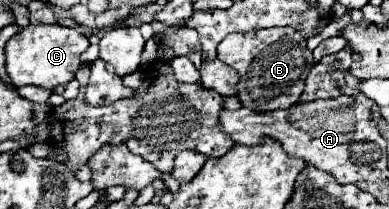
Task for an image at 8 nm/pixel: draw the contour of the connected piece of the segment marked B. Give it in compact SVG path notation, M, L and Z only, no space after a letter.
M290 26L262 28L248 34L240 32L228 34L218 44L218 58L240 75L238 94L236 94L240 104L244 108L260 112L272 112L296 104L304 90L306 74L314 66L312 52L306 46L306 38L298 30L292 30Z

